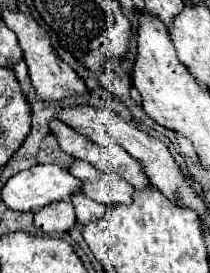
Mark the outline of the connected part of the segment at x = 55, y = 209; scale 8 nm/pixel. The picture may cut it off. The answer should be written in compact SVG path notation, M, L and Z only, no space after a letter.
M71 201L49 203L47 207L33 211L33 225L43 235L69 231L75 225L75 211L73 211Z

